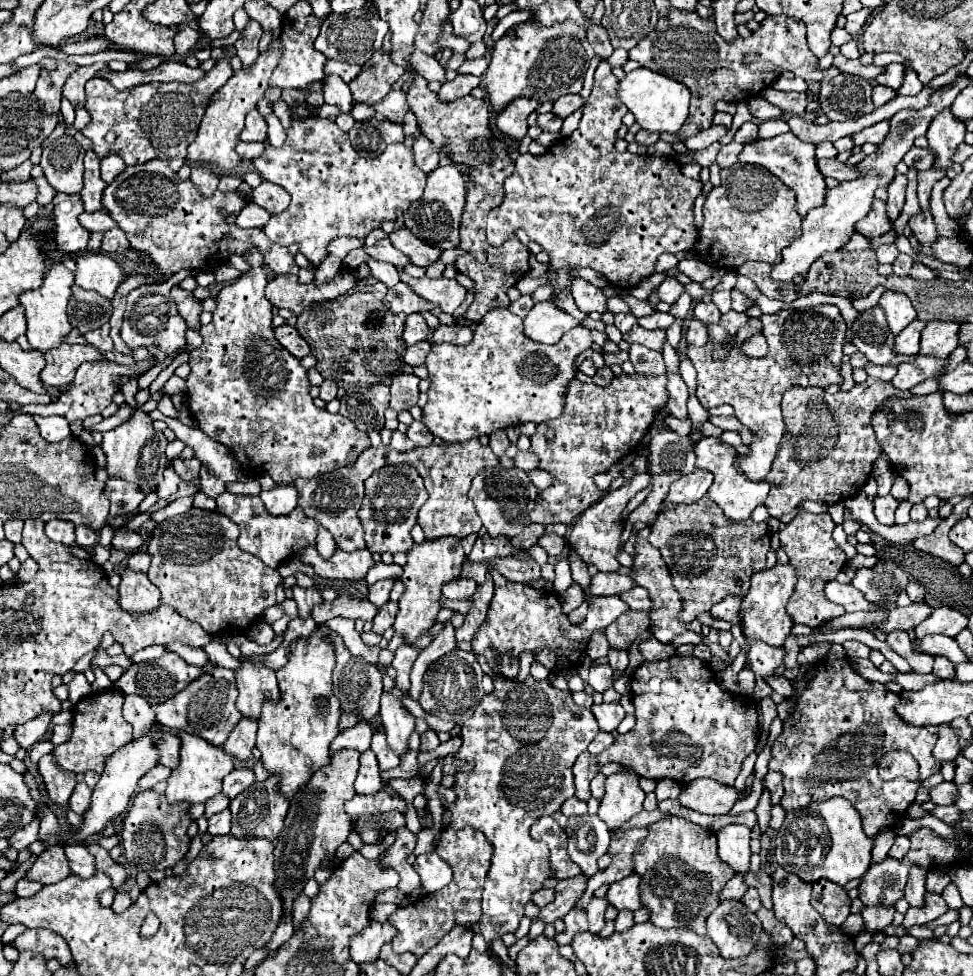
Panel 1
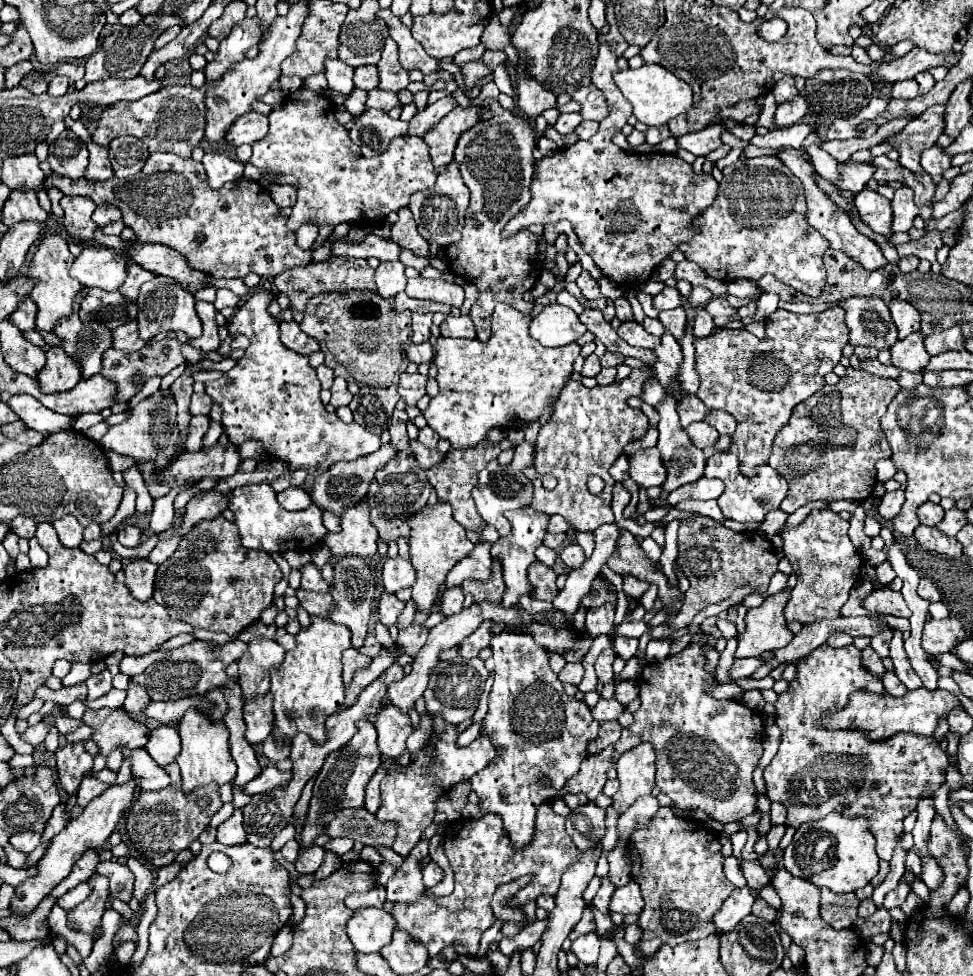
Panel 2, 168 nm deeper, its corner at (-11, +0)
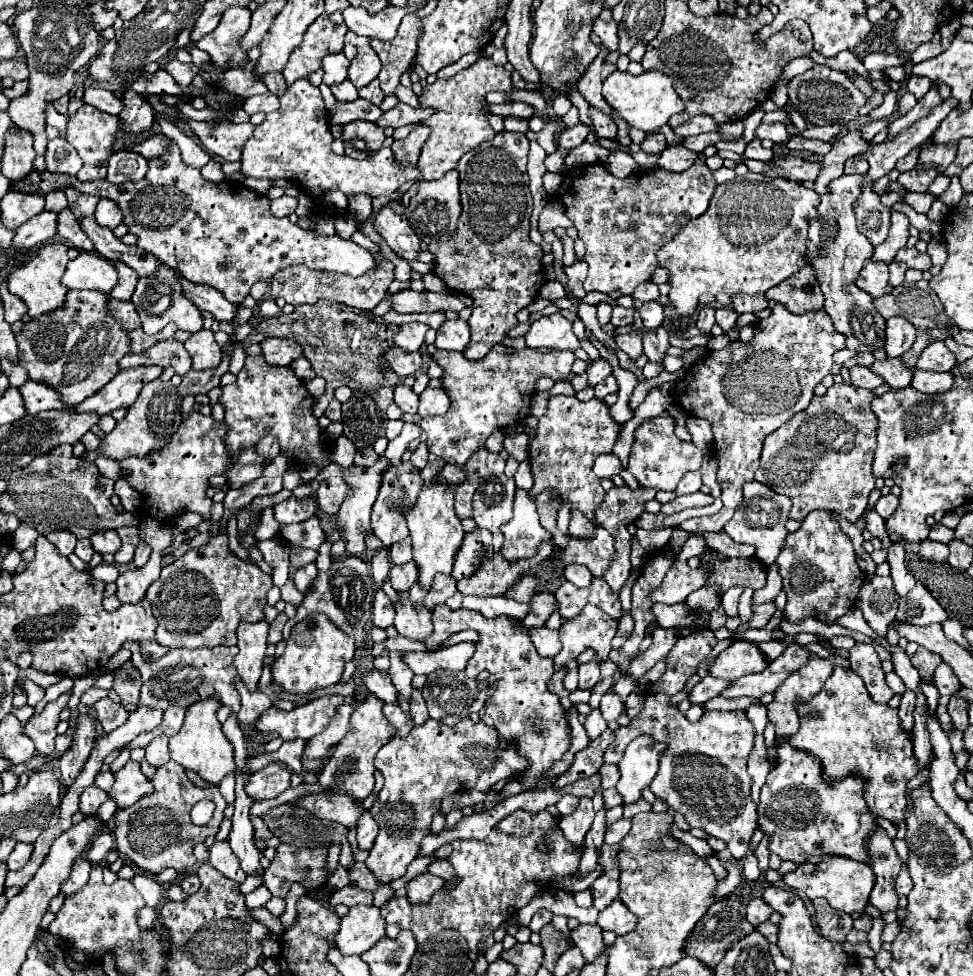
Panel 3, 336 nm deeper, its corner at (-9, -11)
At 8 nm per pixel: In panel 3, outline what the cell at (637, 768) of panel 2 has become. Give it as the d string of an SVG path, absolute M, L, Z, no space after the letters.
M638 736L628 744L622 760L618 762L620 780L616 784L624 804L632 804L642 798L642 790L650 786L658 772L658 754L664 748L664 744L650 740L650 736Z

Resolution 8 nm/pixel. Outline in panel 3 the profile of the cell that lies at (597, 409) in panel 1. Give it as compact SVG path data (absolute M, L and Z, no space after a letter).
M550 396L546 414L538 420L536 438L530 442L530 466L534 476L534 486L528 492L532 500L540 492L556 492L562 504L570 504L572 510L580 510L596 528L598 522L594 512L602 504L606 490L600 486L600 478L592 472L592 464L598 454L612 452L622 424L618 424L608 410L604 400L592 398L580 402L576 396Z

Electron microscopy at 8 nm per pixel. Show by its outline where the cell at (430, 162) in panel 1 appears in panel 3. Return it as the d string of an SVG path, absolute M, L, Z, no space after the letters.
M480 58L470 68L458 72L456 76L448 80L436 80L434 84L428 84L424 88L420 102L432 102L436 110L434 116L424 120L424 124L432 128L432 134L424 142L418 160L418 168L422 170L424 180L438 180L442 174L456 168L464 152L470 152L480 142L494 138L494 130L486 120L488 108L482 106L484 96L492 90L510 92L512 82L510 82L510 72L506 72L504 66L496 66L490 58Z

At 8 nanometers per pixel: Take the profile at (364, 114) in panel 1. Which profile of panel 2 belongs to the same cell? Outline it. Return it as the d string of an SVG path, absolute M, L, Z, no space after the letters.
M352 89L352 93L346 97L346 109L354 115L354 117L358 117L360 113L364 113L366 111L366 91L362 91L362 89Z

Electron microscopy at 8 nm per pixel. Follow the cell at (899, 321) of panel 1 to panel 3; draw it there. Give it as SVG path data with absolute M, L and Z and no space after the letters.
M894 316L886 320L886 354L890 358L902 356L910 350L910 346L916 340L916 328L908 320L902 320L902 316Z

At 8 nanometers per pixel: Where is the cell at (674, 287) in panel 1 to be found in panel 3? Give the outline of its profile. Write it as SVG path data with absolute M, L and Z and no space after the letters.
M646 302L640 308L640 316L644 322L644 328L658 328L664 322L664 306L660 306L658 302Z

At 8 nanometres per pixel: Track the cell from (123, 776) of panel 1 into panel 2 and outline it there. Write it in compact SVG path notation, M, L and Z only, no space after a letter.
M128 781L126 785L112 785L110 789L106 789L100 797L96 797L88 807L84 807L84 811L78 817L72 817L68 821L68 825L52 837L50 847L46 849L44 857L38 861L38 873L36 877L26 879L24 883L20 883L14 891L12 903L10 903L10 911L16 917L26 917L30 915L38 903L62 881L68 877L72 865L82 857L82 853L86 849L100 849L104 845L104 841L110 837L110 833L114 831L116 823L120 821L120 817L124 815L124 811L130 807L132 799L134 799L134 789L136 783Z

